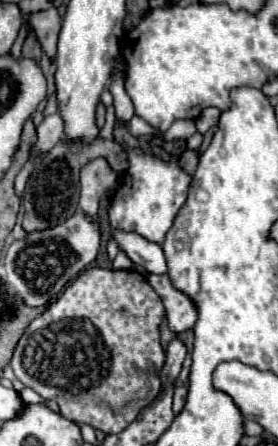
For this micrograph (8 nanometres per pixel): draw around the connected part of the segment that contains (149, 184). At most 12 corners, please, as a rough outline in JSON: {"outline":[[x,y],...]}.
{"outline":[[131,151],[111,227],[161,243],[191,177]]}

